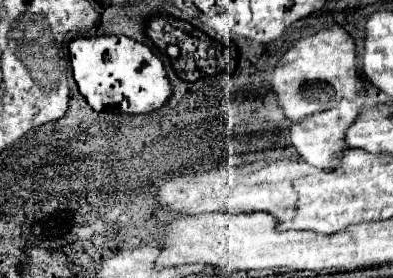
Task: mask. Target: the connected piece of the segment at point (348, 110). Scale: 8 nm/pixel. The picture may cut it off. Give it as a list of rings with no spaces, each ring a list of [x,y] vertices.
[[[343,99],[337,107],[323,111],[323,113],[317,113],[315,117],[307,117],[307,121],[293,125],[291,141],[293,141],[293,147],[299,151],[301,159],[307,161],[309,165],[315,165],[321,169],[337,169],[339,159],[343,157],[343,151],[349,149],[349,145],[345,143],[345,133],[355,123],[355,119],[363,111],[363,107],[365,105],[361,99],[357,99],[357,101]]]

